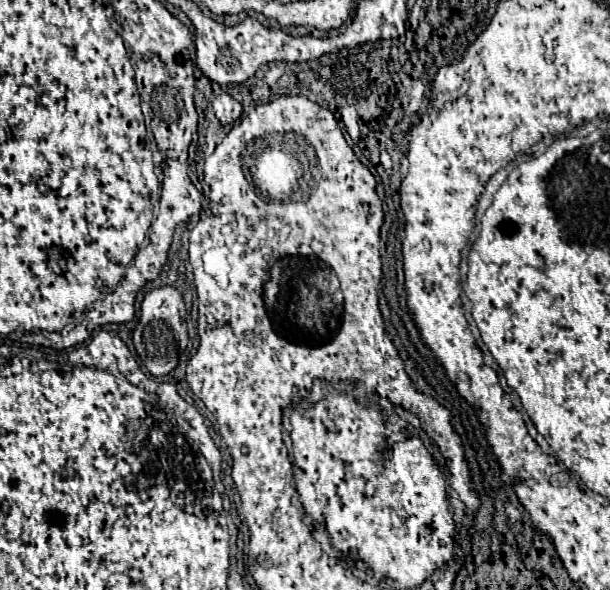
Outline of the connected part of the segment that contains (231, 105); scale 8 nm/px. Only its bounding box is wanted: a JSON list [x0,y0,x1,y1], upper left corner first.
[212,94,242,124]

